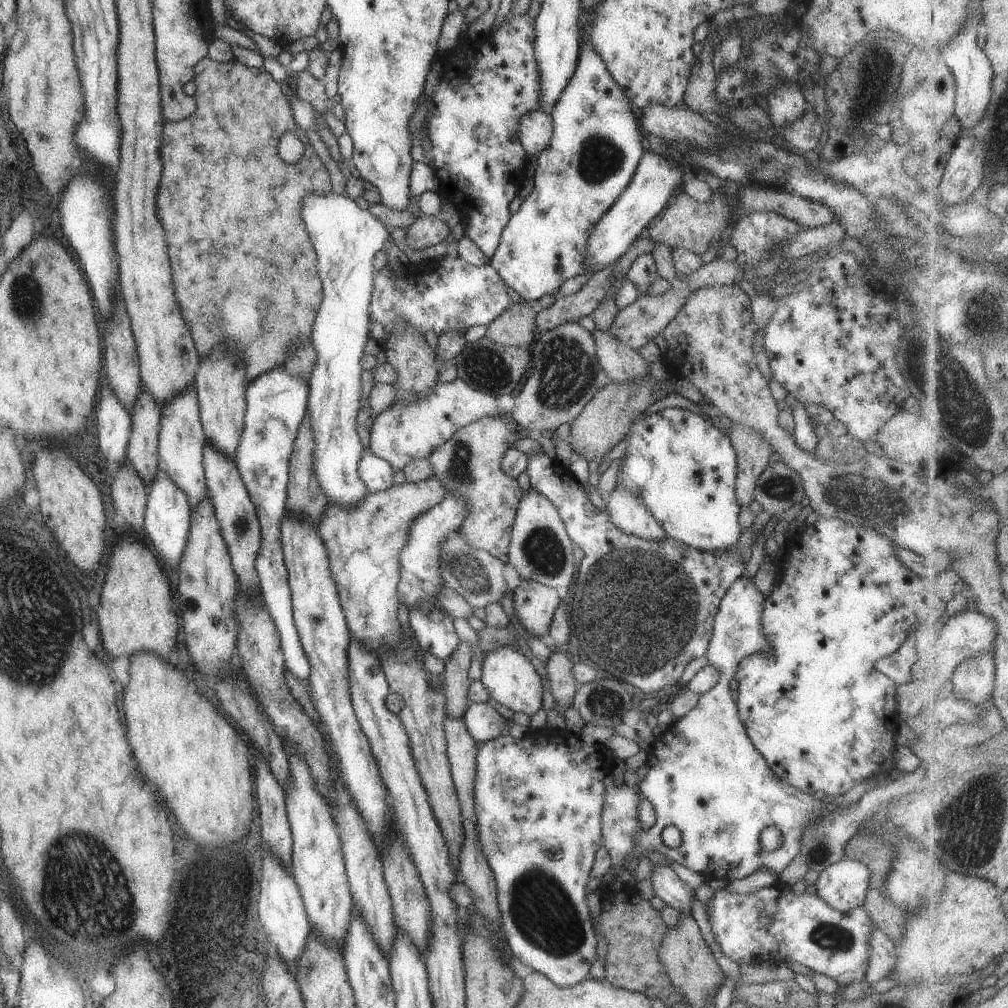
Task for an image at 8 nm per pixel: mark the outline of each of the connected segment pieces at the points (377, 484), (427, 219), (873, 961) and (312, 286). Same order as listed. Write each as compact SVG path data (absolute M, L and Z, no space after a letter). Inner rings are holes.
M364 453L358 465L358 472L368 492L374 493L392 486L395 470L384 458L378 458L373 453Z
M424 214L415 219L409 226L403 246L412 250L422 250L448 239L451 230L440 219L437 215L428 216Z
M878 927L874 928L874 932L870 934L870 958L865 980L873 983L890 976L898 958L896 947L895 942L885 932Z
M208 56L202 58L202 60L198 61L198 64L194 66L194 78L193 84L191 86L191 91L195 95L195 101L197 102L198 108L196 108L196 112L192 114L192 116L188 116L188 118L184 118L184 120L178 120L178 122L168 122L164 121L164 148L162 148L162 162L164 162L164 172L162 172L162 180L160 180L160 186L158 186L158 200L156 200L156 212L158 212L158 220L160 220L160 224L162 224L162 228L164 228L164 232L166 232L166 242L168 248L168 256L170 256L170 264L173 273L173 280L178 280L178 272L206 272L206 276L214 276L214 280L218 280L220 284L222 284L222 292L218 294L220 298L224 298L224 304L226 304L226 300L230 300L230 294L232 294L232 302L234 302L234 306L236 306L236 302L242 302L244 304L244 310L220 310L220 321L218 321L218 304L214 303L214 308L210 308L210 312L206 312L206 316L210 316L210 320L201 320L202 324L198 324L198 328L202 328L202 333L199 336L194 336L193 340L195 342L196 350L199 352L199 356L206 356L206 352L212 352L216 346L220 346L220 344L224 344L226 346L226 350L228 352L234 352L236 356L240 356L244 362L246 362L246 385L249 385L252 380L254 380L257 376L260 376L262 372L270 372L270 370L274 370L276 367L283 367L284 360L286 360L286 354L288 354L288 348L302 348L302 344L308 344L311 342L311 334L313 331L313 324L318 314L318 309L320 308L322 299L323 299L323 284L320 280L320 276L318 276L318 256L316 256L316 252L314 252L314 246L312 246L312 242L310 242L310 236L308 236L308 232L306 232L306 224L304 224L304 220L302 220L302 200L306 198L306 196L310 196L310 192L320 192L320 193L330 193L332 192L332 185L330 184L330 175L328 174L328 170L322 163L322 160L314 150L314 147L310 144L310 140L308 139L308 135L306 135L306 131L296 122L294 118L294 112L292 112L292 105L290 104L289 97L285 87L276 82L276 80L268 73L264 67L260 68L250 68L246 66L246 64L242 64L238 62L235 58L230 57L230 59L226 62L216 62L212 60L212 58L208 58ZM284 132L294 132L300 140L304 143L304 156L298 160L298 162L294 162L294 164L286 164L286 162L282 162L280 158L278 158L278 152L276 152L276 146L278 146L278 140L280 140L280 136L284 134ZM220 164L226 164L226 176L220 176Z

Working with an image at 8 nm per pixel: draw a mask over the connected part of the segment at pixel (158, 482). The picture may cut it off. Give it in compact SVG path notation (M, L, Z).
M162 468L158 470L158 476L150 482L147 494L146 508L144 510L144 533L152 540L154 553L160 560L164 570L178 570L178 564L182 560L182 552L186 550L186 540L190 536L191 508L186 492L182 492L170 476Z

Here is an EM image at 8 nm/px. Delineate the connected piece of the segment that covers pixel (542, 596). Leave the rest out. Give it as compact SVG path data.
M521 580L520 585L513 590L513 606L516 618L526 631L539 638L547 634L556 609L562 600L563 598L560 598L556 588L544 586L538 582L532 582L532 580Z

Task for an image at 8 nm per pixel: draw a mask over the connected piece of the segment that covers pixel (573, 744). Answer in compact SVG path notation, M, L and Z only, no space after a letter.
M568 729L529 731L526 736L516 739L511 735L499 736L488 742L477 742L476 748L476 778L474 778L474 808L476 808L476 826L482 852L490 864L497 888L497 903L500 911L501 929L505 934L507 946L513 953L532 970L546 975L556 986L569 987L580 984L589 977L590 968L596 960L598 940L587 905L587 884L591 879L590 871L596 852L603 845L602 838L602 811L604 806L605 787L602 782L608 776L615 764L615 757L604 744L589 745L582 742L580 735L572 734Z

